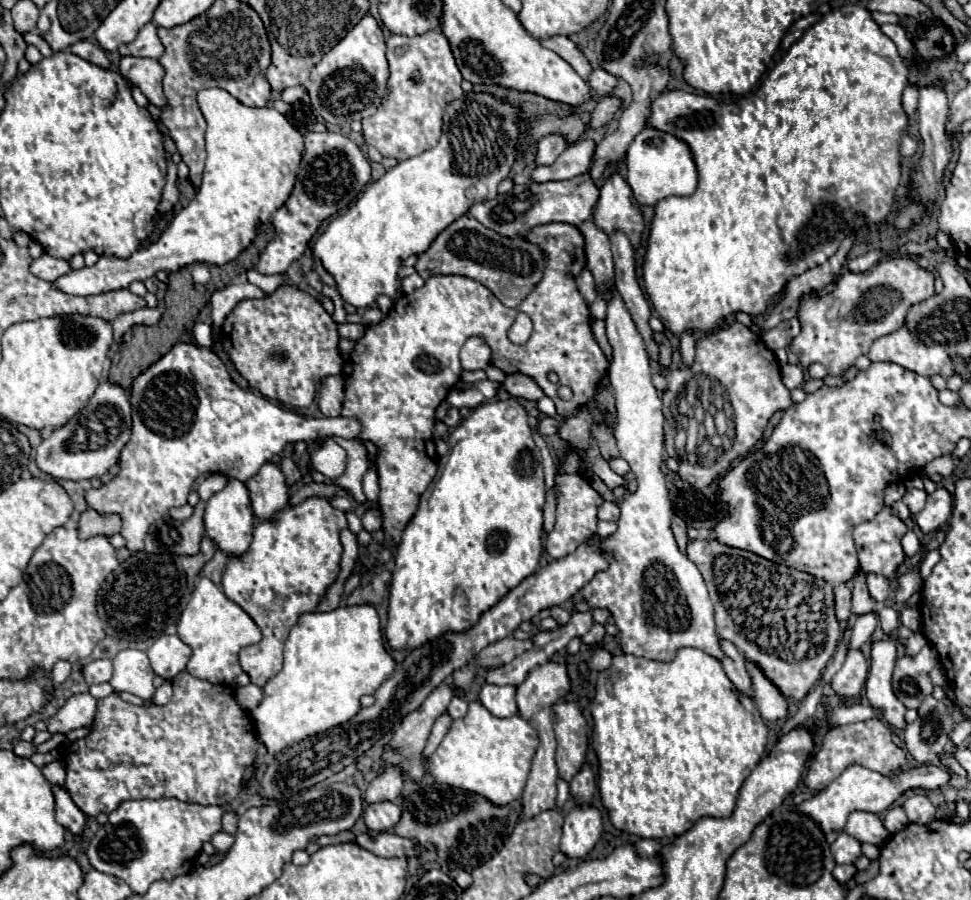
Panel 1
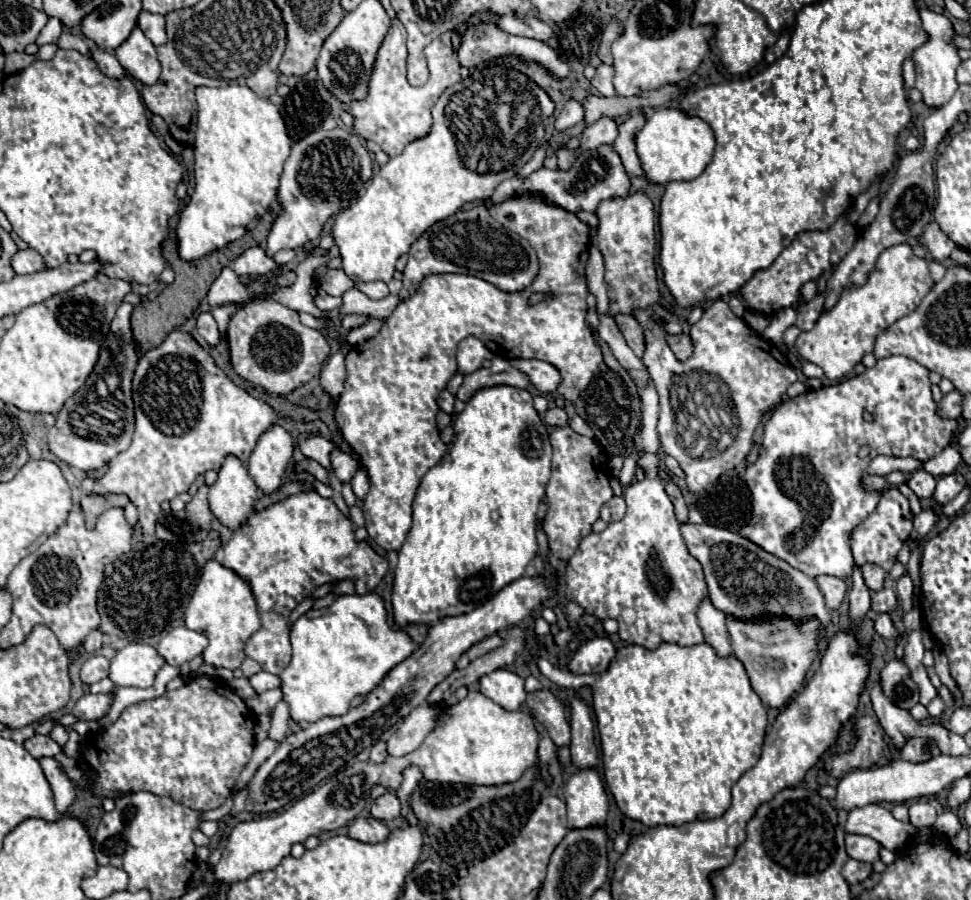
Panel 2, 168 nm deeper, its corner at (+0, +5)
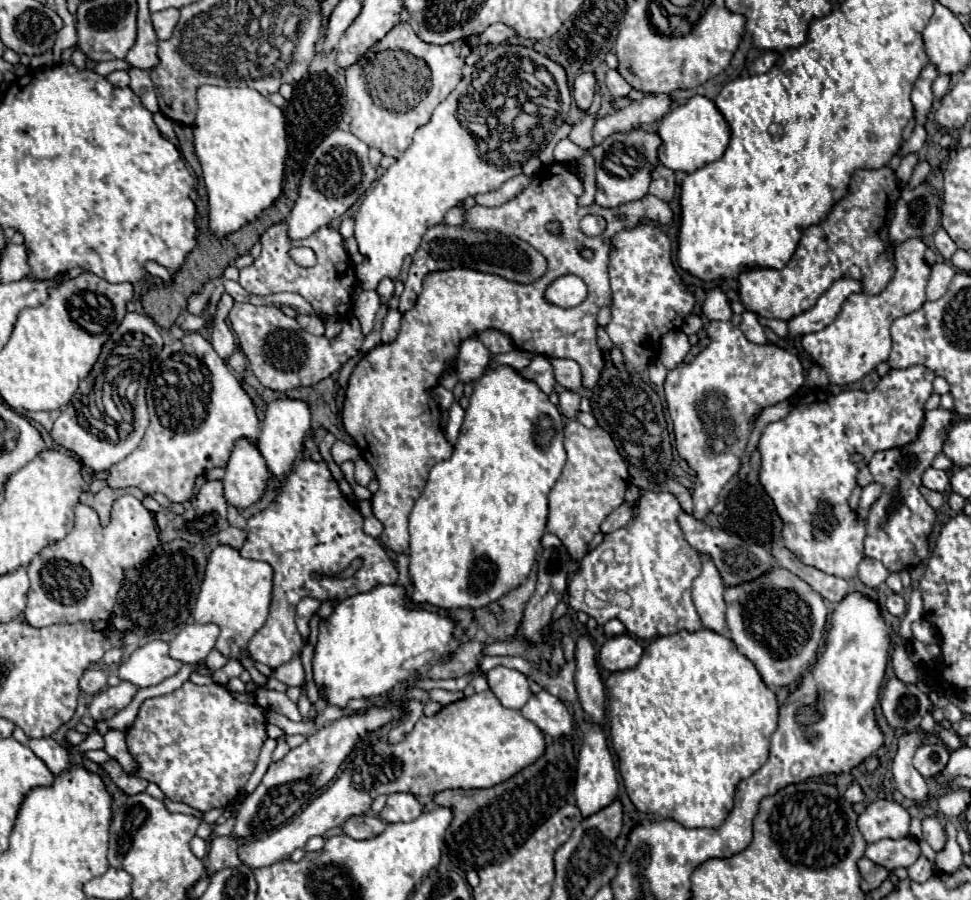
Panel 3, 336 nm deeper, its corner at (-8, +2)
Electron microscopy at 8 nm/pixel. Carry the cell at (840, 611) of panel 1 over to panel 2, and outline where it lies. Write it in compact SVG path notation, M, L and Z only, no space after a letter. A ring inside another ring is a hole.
M823 575L823 577L817 577L817 585L819 585L819 589L825 595L827 607L829 609L839 609L841 601L845 597L845 591L847 591L845 581L839 579L839 577L827 577L827 575Z

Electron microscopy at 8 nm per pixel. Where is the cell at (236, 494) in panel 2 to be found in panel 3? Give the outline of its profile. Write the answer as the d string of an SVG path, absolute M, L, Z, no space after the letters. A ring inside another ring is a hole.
M237 440L225 468L225 498L237 510L257 502L267 486L269 468L259 448L251 440Z

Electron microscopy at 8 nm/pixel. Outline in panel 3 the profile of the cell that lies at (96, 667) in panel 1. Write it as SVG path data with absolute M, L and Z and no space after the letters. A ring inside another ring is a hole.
M89 668L79 680L81 692L95 696L97 692L101 692L107 686L107 676L109 676L109 672L103 668Z

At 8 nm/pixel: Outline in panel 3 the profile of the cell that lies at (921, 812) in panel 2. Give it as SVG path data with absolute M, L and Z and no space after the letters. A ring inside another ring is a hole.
M927 816L923 820L923 840L935 850L935 852L941 852L945 848L945 830L943 826L937 822L935 816Z

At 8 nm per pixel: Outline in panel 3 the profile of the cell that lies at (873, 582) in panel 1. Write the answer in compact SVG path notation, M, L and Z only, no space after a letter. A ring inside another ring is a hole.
M863 558L861 564L857 566L857 576L859 580L869 586L869 588L879 588L885 584L889 572L887 568L879 562L879 560L873 560L873 558Z

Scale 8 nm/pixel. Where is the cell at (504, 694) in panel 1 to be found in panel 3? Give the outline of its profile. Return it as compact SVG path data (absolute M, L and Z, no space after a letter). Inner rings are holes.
M497 666L497 668L491 668L485 676L489 682L489 688L497 694L501 704L507 708L521 710L525 702L531 698L527 676L521 674L519 670Z

